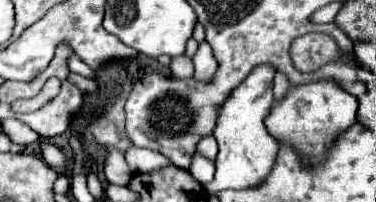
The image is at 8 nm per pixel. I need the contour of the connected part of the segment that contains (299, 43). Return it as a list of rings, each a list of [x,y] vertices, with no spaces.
[[[306,33],[294,39],[290,47],[290,59],[298,71],[318,71],[322,65],[340,57],[340,47],[326,33]]]

